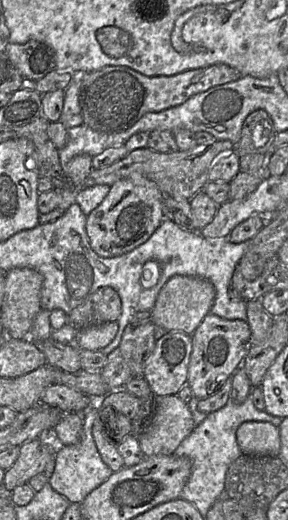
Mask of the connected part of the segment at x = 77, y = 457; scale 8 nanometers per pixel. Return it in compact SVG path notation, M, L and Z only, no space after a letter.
M93 405L82 414L82 432L79 441L72 445L56 446L55 468L48 481L51 487L64 496L70 504L81 504L86 496L108 480L114 473L102 460L92 435L92 427L98 415Z

